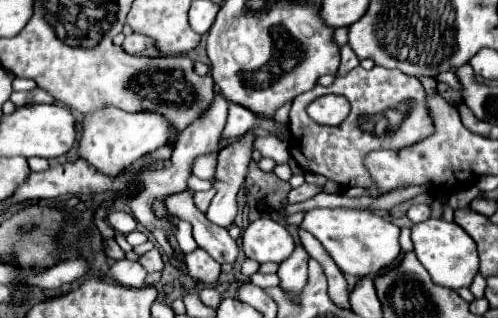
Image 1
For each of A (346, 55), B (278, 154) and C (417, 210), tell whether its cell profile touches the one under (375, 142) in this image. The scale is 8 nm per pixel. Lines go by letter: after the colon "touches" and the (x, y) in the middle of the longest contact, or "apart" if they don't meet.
A: touches (348, 71)
B: touches (288, 149)
C: apart

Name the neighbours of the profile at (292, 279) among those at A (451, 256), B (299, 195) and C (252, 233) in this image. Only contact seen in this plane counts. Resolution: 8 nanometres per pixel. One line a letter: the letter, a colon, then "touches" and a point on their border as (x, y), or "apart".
A: apart
B: apart
C: touches (290, 255)

